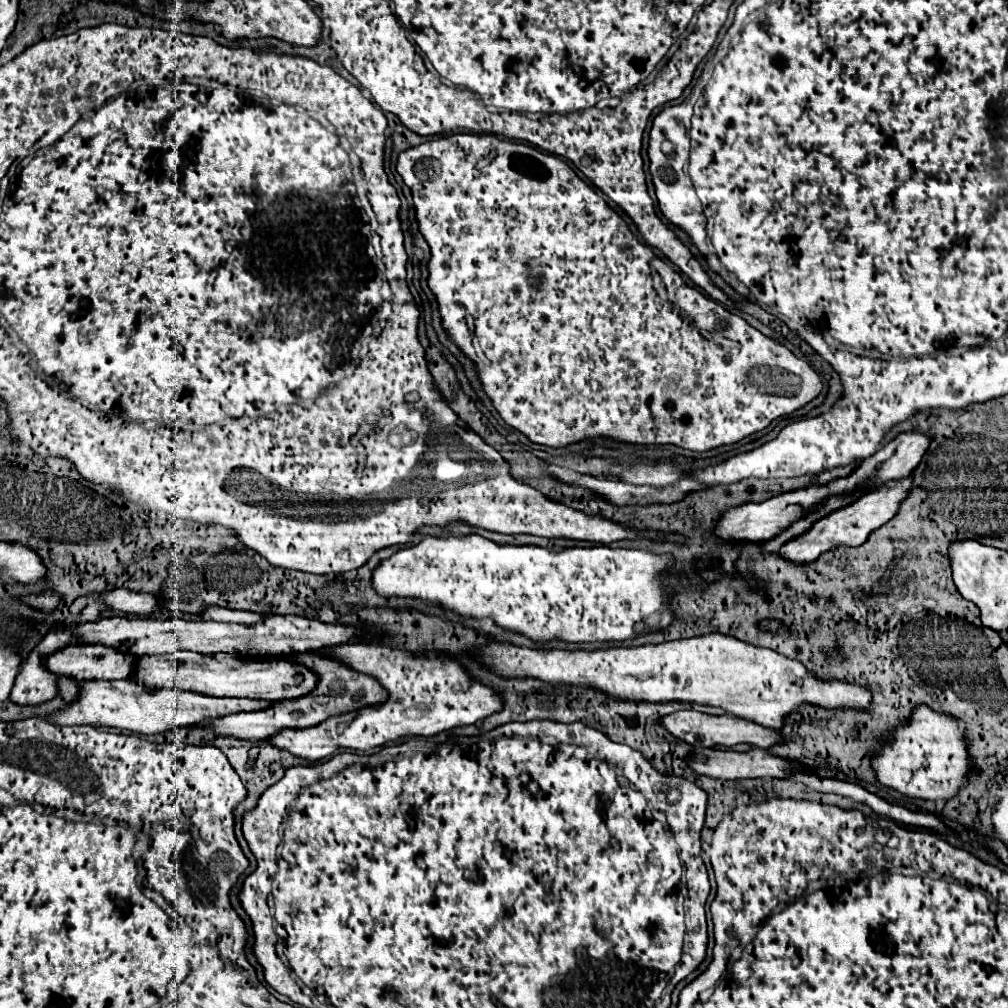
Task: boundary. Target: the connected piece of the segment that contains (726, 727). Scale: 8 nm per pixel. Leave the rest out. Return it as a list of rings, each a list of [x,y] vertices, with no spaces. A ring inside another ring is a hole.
[[[680,710],[668,716],[660,718],[660,724],[676,738],[684,740],[690,746],[704,746],[704,748],[712,748],[716,744],[720,746],[734,746],[740,742],[748,742],[754,744],[758,748],[768,748],[772,744],[776,744],[780,738],[776,736],[774,730],[758,726],[754,722],[730,716],[730,714],[722,714],[722,716],[712,716],[712,714],[704,714],[704,712],[696,712],[696,710]]]

